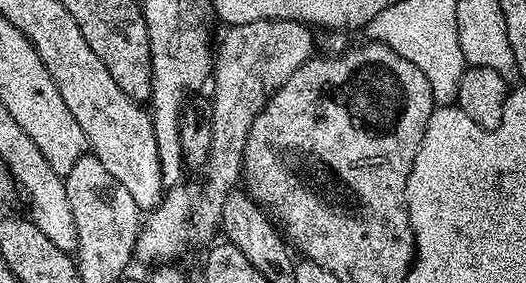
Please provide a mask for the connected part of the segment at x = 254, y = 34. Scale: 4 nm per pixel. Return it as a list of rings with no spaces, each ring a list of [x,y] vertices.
[[[260,19],[227,30],[228,33],[223,37],[222,44],[216,47],[216,58],[212,63],[214,100],[208,103],[212,145],[208,149],[204,168],[206,183],[200,184],[199,187],[179,185],[173,188],[162,202],[145,216],[138,232],[138,240],[134,245],[134,259],[137,262],[150,263],[149,265],[174,263],[197,239],[206,239],[216,231],[216,224],[222,218],[224,197],[229,191],[235,190],[240,183],[242,153],[250,123],[262,112],[262,107],[271,94],[278,90],[279,83],[284,82],[315,54],[314,35],[310,31],[313,30],[307,24],[299,23],[297,19]]]

